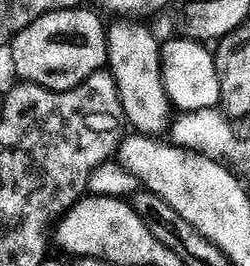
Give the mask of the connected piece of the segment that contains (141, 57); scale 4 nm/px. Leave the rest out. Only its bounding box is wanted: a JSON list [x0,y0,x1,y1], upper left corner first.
[107,18,171,138]

